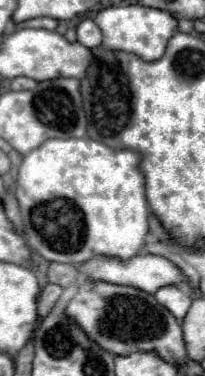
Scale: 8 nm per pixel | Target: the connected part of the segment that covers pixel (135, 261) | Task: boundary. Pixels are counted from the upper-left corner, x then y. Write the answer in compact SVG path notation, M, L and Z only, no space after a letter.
M150 253L136 255L128 261L120 261L116 257L98 257L98 259L92 259L84 265L80 265L80 269L86 271L88 277L94 279L94 281L130 285L130 287L136 287L136 289L144 289L146 293L156 293L156 289L162 289L164 285L188 285L188 277L184 277L184 271L176 263L168 261L166 257L150 255Z

